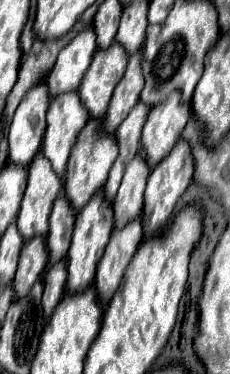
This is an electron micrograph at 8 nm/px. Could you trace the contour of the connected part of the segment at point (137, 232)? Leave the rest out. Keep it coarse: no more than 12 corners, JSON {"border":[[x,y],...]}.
{"border":[[142,215],[112,233],[94,287],[112,299],[142,237]]}

